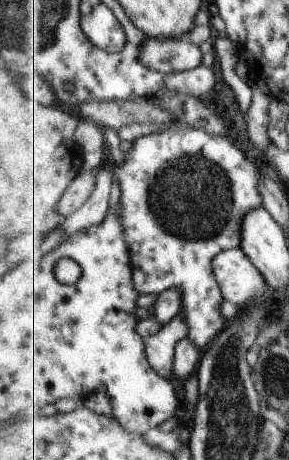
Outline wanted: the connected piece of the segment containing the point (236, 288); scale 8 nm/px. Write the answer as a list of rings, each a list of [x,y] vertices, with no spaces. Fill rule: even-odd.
[[[241,247],[219,252],[213,272],[225,300],[243,308],[267,294],[266,278]]]

